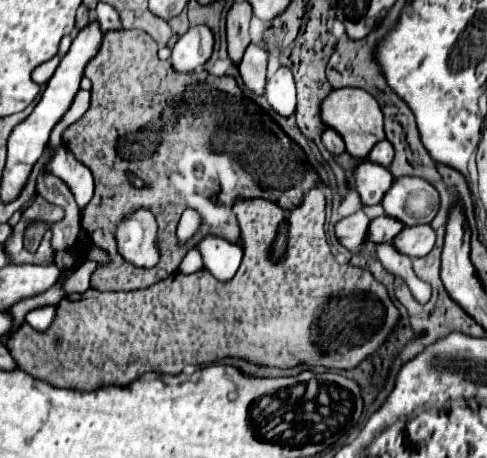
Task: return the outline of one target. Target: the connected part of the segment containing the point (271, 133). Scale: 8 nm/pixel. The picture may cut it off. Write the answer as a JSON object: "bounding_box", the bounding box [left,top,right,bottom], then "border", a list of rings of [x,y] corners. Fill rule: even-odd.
{"bounding_box":[63,29,319,291],"border":[[[141,29],[107,31],[97,55],[85,67],[85,77],[89,77],[93,83],[91,105],[77,123],[65,129],[63,143],[83,165],[91,169],[95,177],[95,195],[91,203],[81,211],[81,241],[87,243],[91,239],[99,247],[107,249],[113,257],[111,265],[99,265],[99,269],[91,275],[91,287],[97,291],[145,289],[161,279],[167,279],[179,269],[185,253],[197,247],[197,243],[201,243],[205,235],[215,235],[227,239],[229,243],[239,243],[241,229],[237,227],[235,215],[231,211],[235,195],[273,199],[281,209],[293,211],[297,209],[297,205],[301,205],[301,199],[309,189],[319,187],[319,175],[307,161],[305,151],[271,119],[271,115],[267,115],[257,103],[243,95],[235,77],[213,77],[205,71],[175,73],[169,61],[161,61],[157,57],[157,43]],[[125,171],[133,171],[137,177],[141,177],[145,181],[145,187],[133,187],[127,181]],[[201,173],[207,173],[205,179],[213,179],[211,183],[219,185],[217,199],[213,203],[211,191],[193,187],[193,179],[201,179]],[[141,207],[149,209],[159,223],[161,261],[157,263],[157,267],[151,269],[141,269],[125,259],[119,259],[119,251],[115,247],[115,227],[119,217],[125,217],[127,213],[133,213]],[[185,207],[195,209],[203,221],[199,233],[181,247],[177,245],[175,227]]]}

